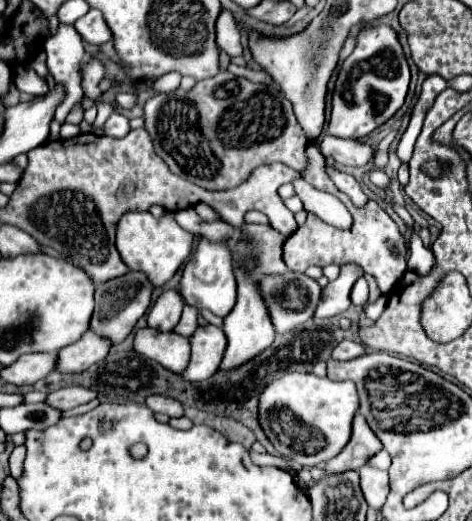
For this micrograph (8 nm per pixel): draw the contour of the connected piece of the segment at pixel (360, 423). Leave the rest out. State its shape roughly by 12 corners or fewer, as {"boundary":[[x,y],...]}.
{"boundary":[[361,414],[353,436],[325,472],[359,470],[381,448]]}

